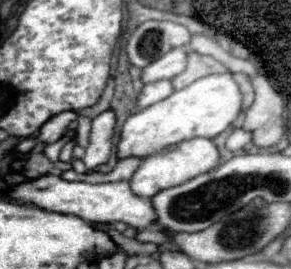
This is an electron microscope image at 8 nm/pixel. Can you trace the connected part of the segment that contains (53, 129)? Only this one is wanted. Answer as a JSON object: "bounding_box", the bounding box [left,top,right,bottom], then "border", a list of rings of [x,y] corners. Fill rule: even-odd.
{"bounding_box":[37,112,83,144],"border":[[[61,112],[61,114],[55,114],[49,122],[45,122],[45,126],[41,126],[37,140],[43,142],[43,144],[53,144],[53,142],[57,142],[57,140],[65,134],[69,122],[73,122],[73,120],[83,122],[83,118],[77,116],[75,112]]]}

